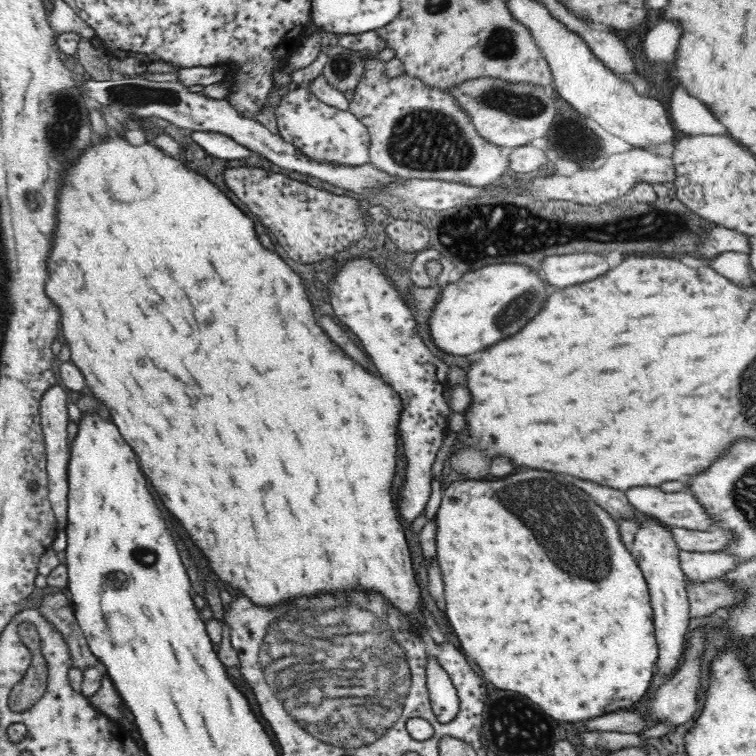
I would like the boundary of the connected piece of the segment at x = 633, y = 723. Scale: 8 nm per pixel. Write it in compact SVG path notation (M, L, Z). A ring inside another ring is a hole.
M635 711L608 712L602 716L594 716L592 720L584 720L582 726L586 731L616 731L639 734L645 726L649 726L644 716Z

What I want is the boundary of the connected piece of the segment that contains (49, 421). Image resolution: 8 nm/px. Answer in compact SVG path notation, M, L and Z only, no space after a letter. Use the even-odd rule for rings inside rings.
M54 385L47 390L40 400L40 416L43 433L45 436L45 451L47 456L46 470L48 478L49 499L58 521L58 530L66 530L68 524L68 464L70 464L70 445L68 444L68 402L66 394L61 387Z

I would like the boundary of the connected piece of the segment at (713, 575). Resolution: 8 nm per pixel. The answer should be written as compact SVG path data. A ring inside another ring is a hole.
M679 550L679 563L687 579L712 581L735 567L737 558L723 552L688 552Z

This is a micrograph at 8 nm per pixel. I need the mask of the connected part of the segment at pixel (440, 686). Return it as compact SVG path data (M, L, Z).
M428 655L425 660L425 681L432 713L436 720L442 724L454 720L460 712L460 699L450 675L432 655Z

